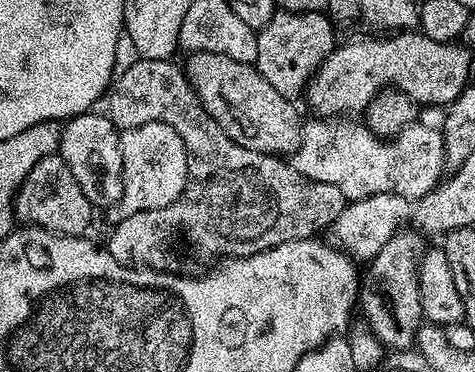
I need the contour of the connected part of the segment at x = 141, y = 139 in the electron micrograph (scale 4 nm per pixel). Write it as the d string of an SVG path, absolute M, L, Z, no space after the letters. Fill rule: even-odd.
M146 122L142 126L126 128L120 132L122 150L122 198L107 209L107 223L117 224L130 214L142 214L142 210L162 210L177 200L188 181L188 155L186 146L172 124Z

